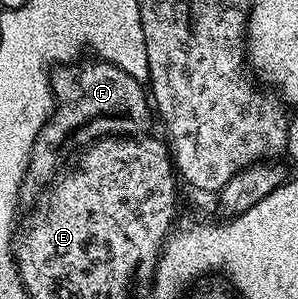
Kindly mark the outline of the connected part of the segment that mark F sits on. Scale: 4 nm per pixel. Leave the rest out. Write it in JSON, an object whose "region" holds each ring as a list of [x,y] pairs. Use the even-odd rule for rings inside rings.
{"region":[[[89,60],[59,64],[50,74],[50,86],[57,104],[32,147],[24,182],[27,190],[38,191],[49,186],[52,180],[50,169],[59,168],[58,152],[65,147],[69,137],[75,137],[81,143],[93,143],[104,137],[133,137],[149,130],[146,128],[150,125],[152,105],[143,82],[112,63]]]}

